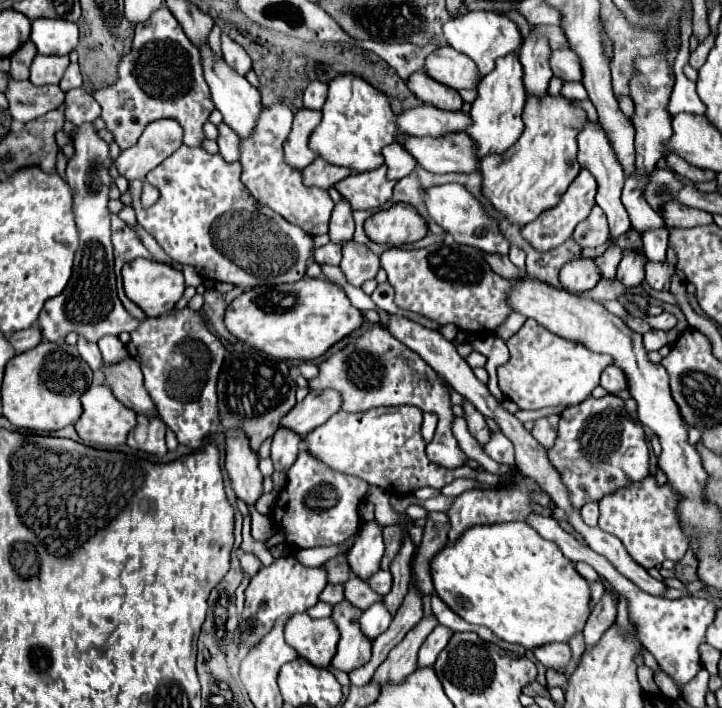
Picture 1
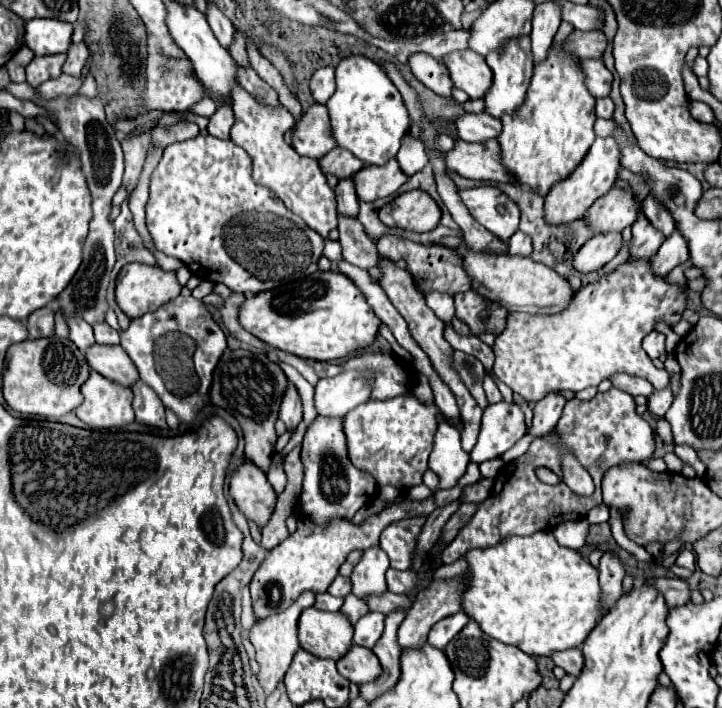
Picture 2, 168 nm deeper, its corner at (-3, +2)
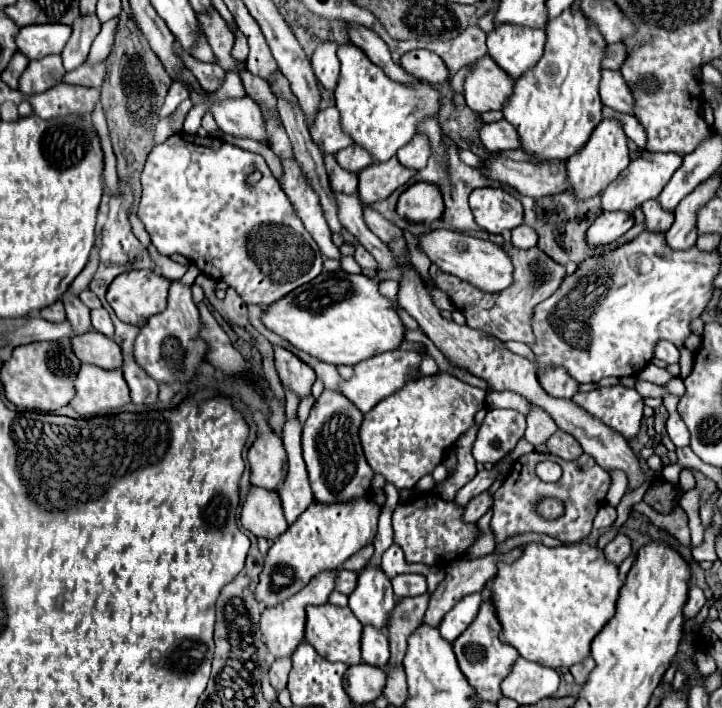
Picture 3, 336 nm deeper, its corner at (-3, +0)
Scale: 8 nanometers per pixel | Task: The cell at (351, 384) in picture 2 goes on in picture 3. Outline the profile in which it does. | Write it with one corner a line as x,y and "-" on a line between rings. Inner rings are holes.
392,350
392,352
384,352
378,356
372,356
368,360
362,360
354,366
354,374
352,378
348,378
346,382
342,382
338,386
338,392
342,396
346,396
360,412
368,412
372,410
384,396
396,392
398,388
402,388
406,384
406,374
412,366
420,364
420,356
416,356
416,352
402,352
402,350

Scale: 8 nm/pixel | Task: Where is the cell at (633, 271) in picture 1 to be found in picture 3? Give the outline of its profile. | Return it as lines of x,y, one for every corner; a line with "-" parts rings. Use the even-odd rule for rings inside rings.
648,200
642,204
642,212
644,212
644,224
648,232
658,232
664,234
668,232
668,228
674,222
674,214
668,214
660,208
660,204
656,204
656,200

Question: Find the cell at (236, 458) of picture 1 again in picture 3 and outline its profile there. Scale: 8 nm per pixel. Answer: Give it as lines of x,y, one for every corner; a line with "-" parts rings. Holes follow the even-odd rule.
250,486
246,500
242,502
240,522
254,536
264,536
268,540
274,540
288,530
278,494
256,486

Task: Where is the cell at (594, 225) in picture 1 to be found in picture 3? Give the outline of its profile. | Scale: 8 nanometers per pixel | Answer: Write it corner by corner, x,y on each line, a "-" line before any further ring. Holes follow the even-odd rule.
642,152
640,158
632,160
628,164
628,168
624,172
620,172
620,176
602,192
602,210
604,212
628,212
634,214
634,210
638,206
642,206
646,200
656,198
660,194
660,188
664,188
664,184
672,178
672,174
680,168
682,158
676,154
652,154
652,152

